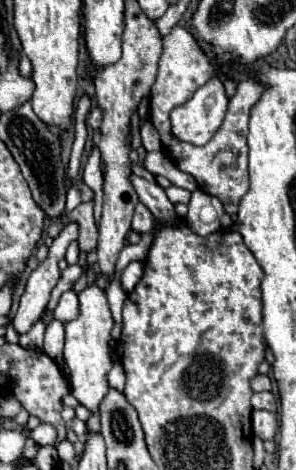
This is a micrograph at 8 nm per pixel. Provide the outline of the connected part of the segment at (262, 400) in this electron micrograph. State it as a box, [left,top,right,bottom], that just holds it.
[251,392,276,412]

